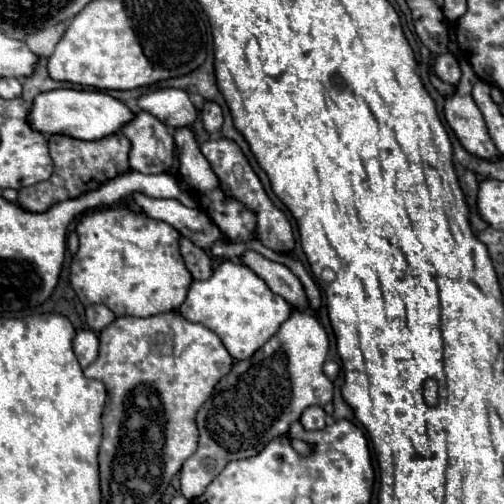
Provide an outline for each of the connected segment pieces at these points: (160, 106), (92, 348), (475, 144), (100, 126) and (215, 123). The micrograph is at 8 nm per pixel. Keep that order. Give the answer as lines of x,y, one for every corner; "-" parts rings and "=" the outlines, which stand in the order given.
157,89
141,95
137,99
141,111
155,115
167,127
185,127
191,125
197,117
197,111
183,89
=
85,329
85,331
79,331
75,341
73,341
73,347
75,347
75,355
81,363
81,367
89,367
97,355
99,355
99,337
95,331
91,329
=
477,75
461,77
457,91
445,99
445,119
465,151
479,159
499,159
501,155
487,133
483,115
471,97
473,83
477,83
=
55,89
47,93
39,93
33,101
29,123
35,131
41,133
61,133
83,141
103,139
105,135
119,133
129,119
133,119
133,111
119,99
103,93
103,91
77,91
77,89
=
205,101
203,103
203,111
201,111
201,119
203,119
203,127
207,133
219,133
221,125
223,125
223,113
221,107
217,103

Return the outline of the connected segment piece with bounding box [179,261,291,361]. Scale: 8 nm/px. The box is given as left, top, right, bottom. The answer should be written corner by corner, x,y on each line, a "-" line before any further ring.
223,261
209,279
191,283
187,299
179,311
185,319
203,323
215,331
229,355
241,361
251,357
269,337
279,331
281,323
291,315
291,305
283,297
277,297
247,265

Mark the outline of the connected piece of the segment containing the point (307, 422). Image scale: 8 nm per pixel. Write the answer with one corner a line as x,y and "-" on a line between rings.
309,407
303,411
301,423
305,429
323,429
325,427
325,411
321,407

